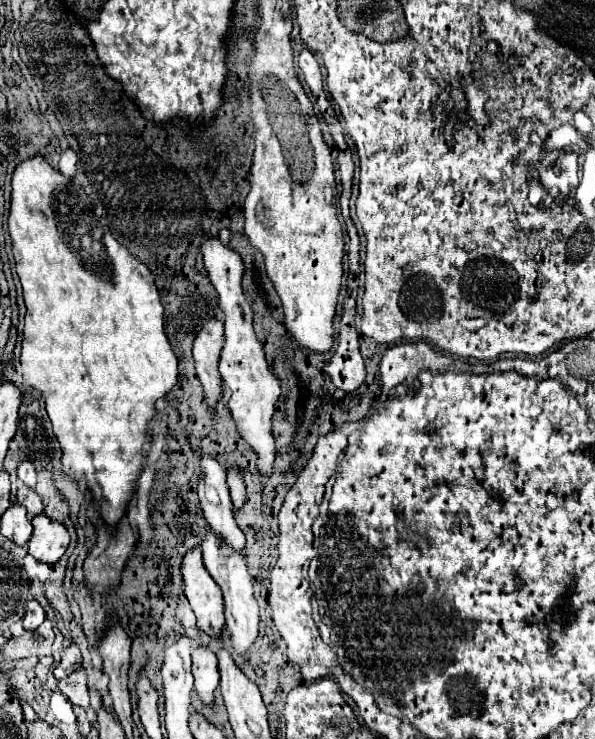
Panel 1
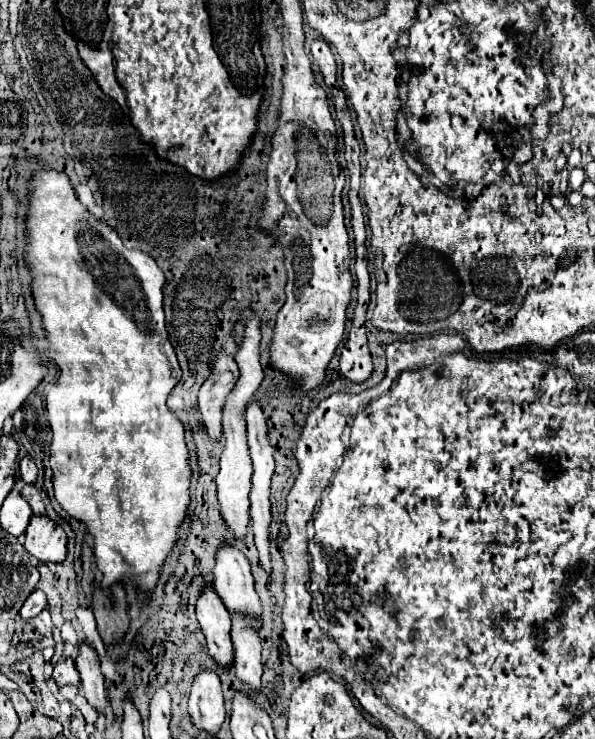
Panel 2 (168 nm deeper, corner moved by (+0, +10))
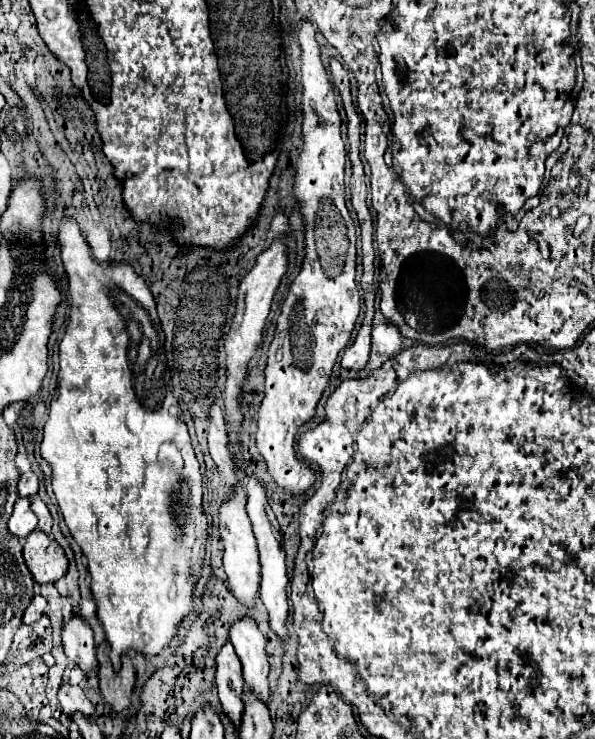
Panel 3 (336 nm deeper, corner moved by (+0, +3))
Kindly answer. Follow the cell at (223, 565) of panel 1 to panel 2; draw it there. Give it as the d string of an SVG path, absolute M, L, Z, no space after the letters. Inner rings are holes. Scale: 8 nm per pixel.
M232 616L232 644L236 676L246 682L252 692L256 692L262 676L260 632L256 632L256 628L248 628L244 620L236 620L236 616Z

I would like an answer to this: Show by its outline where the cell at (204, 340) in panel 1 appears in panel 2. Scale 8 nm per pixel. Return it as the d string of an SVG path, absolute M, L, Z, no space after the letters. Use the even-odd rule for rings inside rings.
M222 348L216 356L210 376L200 386L200 394L198 394L198 408L202 412L204 426L208 428L208 434L214 440L222 438L224 396L228 396L228 392L234 388L238 376L240 376L240 370L236 368L234 354Z

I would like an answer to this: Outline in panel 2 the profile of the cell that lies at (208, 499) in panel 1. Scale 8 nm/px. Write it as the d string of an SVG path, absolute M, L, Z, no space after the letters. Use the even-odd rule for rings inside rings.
M220 544L214 566L214 588L226 604L228 612L240 612L250 616L262 616L258 594L254 592L254 578L246 556L230 546Z

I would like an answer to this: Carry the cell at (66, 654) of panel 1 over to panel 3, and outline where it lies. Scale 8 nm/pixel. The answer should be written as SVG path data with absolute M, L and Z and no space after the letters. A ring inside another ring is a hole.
M64 683L58 691L58 699L60 699L60 705L62 705L62 711L72 719L74 713L82 713L86 717L92 717L94 715L94 707L92 703L86 699L84 691L78 687L78 685L72 685L72 683Z

